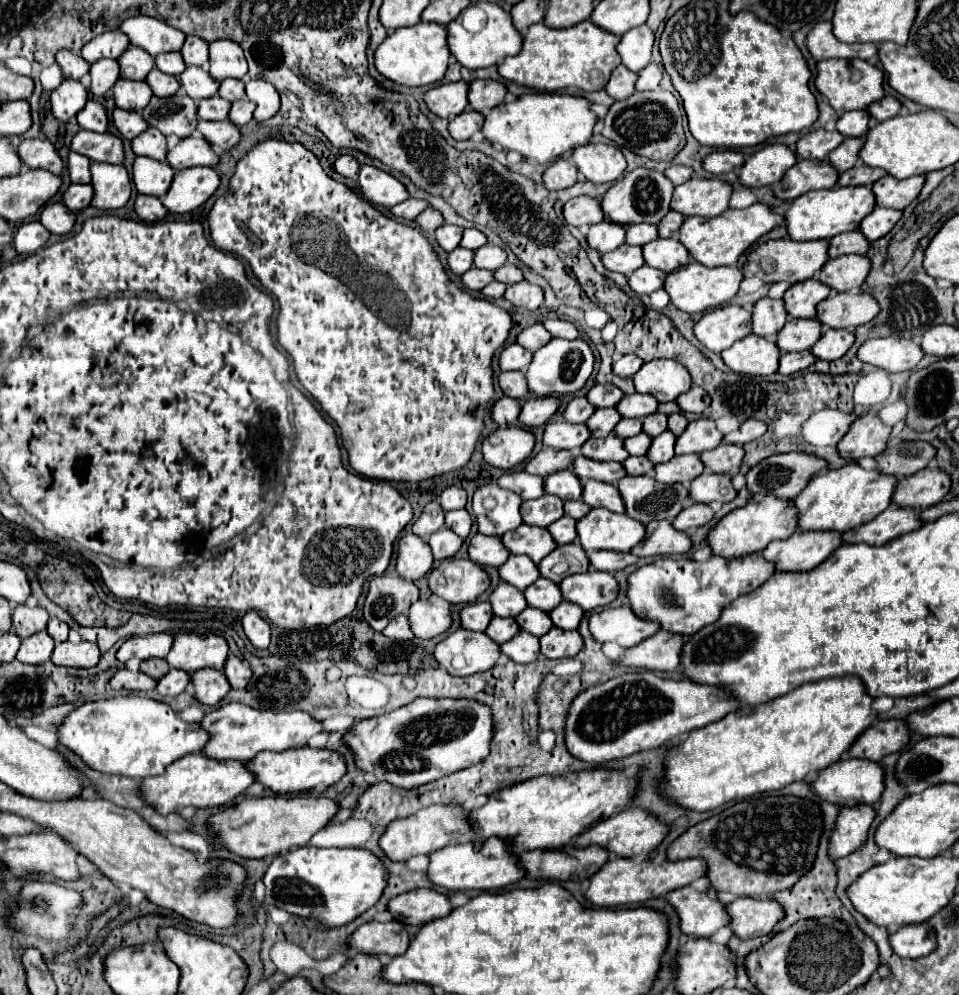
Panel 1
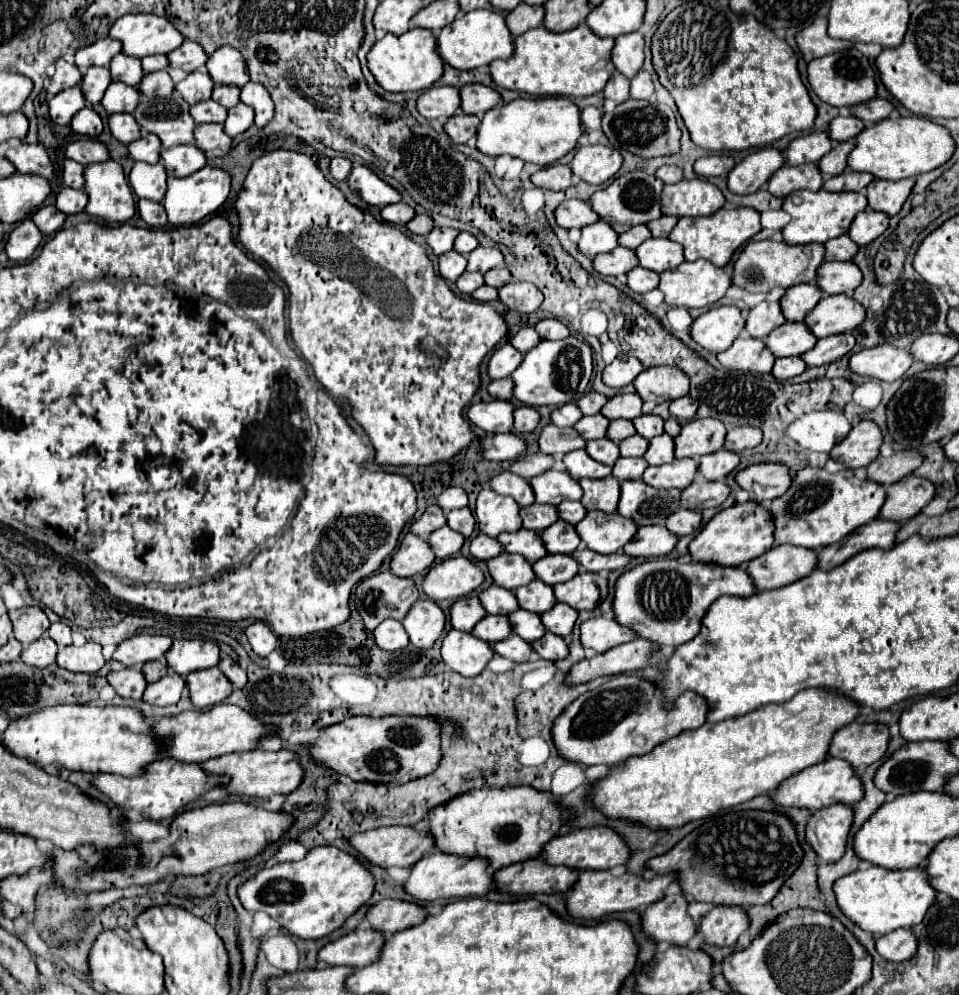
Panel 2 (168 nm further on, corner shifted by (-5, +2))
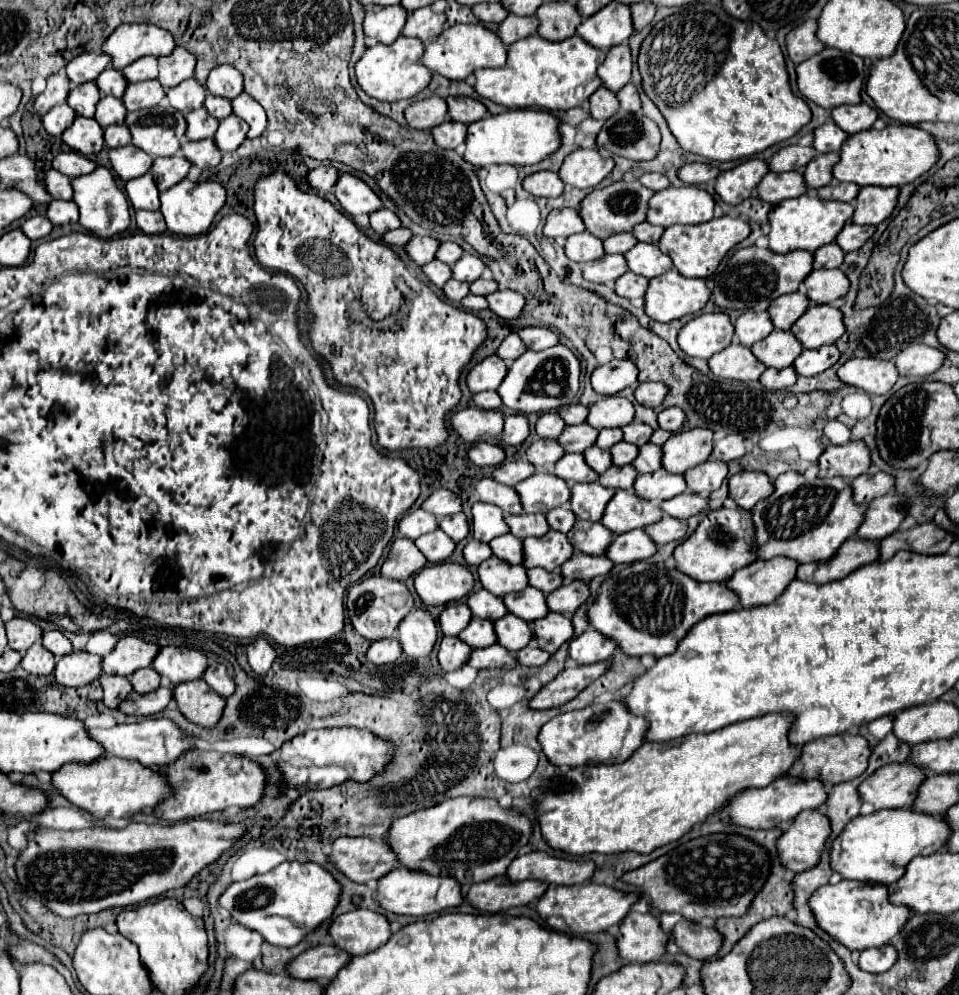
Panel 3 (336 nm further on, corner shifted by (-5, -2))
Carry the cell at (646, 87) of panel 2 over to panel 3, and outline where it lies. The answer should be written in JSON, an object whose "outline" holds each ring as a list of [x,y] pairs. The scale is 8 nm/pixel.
{"outline":[[[629,82],[625,88],[617,92],[617,98],[621,102],[621,108],[627,112],[639,112],[641,110],[641,100],[639,100],[639,90],[633,82]]]}

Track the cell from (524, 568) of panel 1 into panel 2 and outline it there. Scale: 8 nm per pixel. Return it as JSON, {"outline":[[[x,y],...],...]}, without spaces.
{"outline":[[[501,552],[499,556],[491,558],[487,562],[489,574],[493,582],[501,588],[517,590],[519,586],[527,586],[535,576],[533,568],[527,560],[521,560],[521,556],[509,556],[507,552]]]}

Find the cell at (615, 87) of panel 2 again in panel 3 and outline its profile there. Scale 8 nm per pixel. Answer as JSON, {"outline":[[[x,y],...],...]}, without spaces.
{"outline":[[[601,86],[597,92],[593,92],[589,102],[591,102],[591,116],[597,120],[607,120],[619,110],[617,96],[613,92],[609,92],[605,86]]]}

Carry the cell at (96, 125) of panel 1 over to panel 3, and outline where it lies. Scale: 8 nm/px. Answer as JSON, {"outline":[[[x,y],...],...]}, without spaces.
{"outline":[[[75,118],[75,122],[63,132],[63,142],[77,152],[91,156],[103,148],[103,128],[95,118]]]}

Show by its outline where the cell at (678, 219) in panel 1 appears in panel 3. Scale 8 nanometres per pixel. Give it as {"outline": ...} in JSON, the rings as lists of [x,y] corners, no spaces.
{"outline":[[[649,222],[637,224],[637,226],[633,228],[633,234],[637,236],[639,242],[653,242],[653,244],[659,242],[659,238],[661,238],[663,232],[665,232],[665,228],[661,228],[661,226],[653,226],[653,224],[649,224]]]}

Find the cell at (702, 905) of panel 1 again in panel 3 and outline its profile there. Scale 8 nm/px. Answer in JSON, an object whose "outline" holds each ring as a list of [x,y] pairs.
{"outline":[[[629,912],[617,934],[619,956],[625,962],[657,962],[667,952],[671,934],[659,924],[655,912]]]}

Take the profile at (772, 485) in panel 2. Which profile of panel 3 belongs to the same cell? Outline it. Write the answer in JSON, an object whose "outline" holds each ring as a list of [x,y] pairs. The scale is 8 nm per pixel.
{"outline":[[[743,470],[729,478],[729,496],[745,510],[751,510],[757,502],[769,498],[771,492],[773,484],[765,472]]]}

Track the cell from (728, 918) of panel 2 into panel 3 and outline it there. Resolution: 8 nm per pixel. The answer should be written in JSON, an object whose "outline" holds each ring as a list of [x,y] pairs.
{"outline":[[[691,920],[677,922],[677,926],[671,930],[671,936],[685,954],[697,960],[709,960],[721,950],[719,932]]]}

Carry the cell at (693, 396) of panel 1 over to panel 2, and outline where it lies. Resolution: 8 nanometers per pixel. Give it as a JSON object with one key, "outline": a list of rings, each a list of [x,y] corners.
{"outline":[[[683,396],[683,398],[677,398],[671,402],[669,406],[669,412],[671,416],[677,420],[677,422],[687,422],[695,416],[697,412],[697,402],[691,398],[691,396]]]}

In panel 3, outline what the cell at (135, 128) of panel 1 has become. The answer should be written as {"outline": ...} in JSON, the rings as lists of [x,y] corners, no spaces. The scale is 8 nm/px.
{"outline":[[[125,124],[105,128],[105,146],[107,146],[107,148],[127,146],[129,140],[131,140],[131,136],[129,136],[129,128],[125,128]]]}

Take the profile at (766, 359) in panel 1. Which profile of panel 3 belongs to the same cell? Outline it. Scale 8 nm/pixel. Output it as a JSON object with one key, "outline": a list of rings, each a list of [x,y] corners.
{"outline":[[[737,342],[729,344],[725,350],[711,356],[709,368],[715,376],[743,382],[759,380],[759,376],[765,372],[765,366],[753,356],[751,348]]]}

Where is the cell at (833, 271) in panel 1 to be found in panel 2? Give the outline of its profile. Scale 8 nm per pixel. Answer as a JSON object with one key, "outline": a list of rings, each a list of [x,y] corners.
{"outline":[[[823,262],[817,268],[815,284],[825,294],[843,294],[861,284],[861,270],[849,262]]]}

